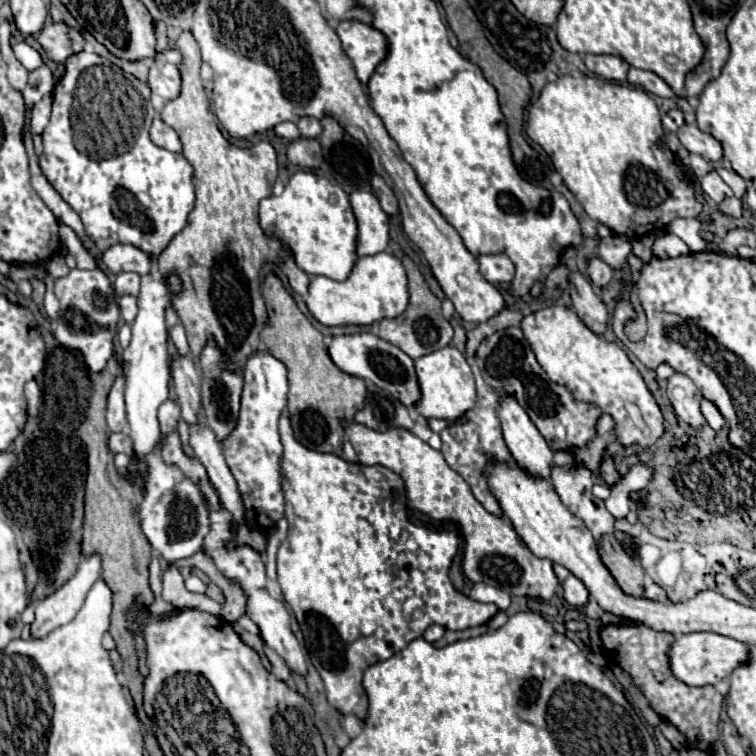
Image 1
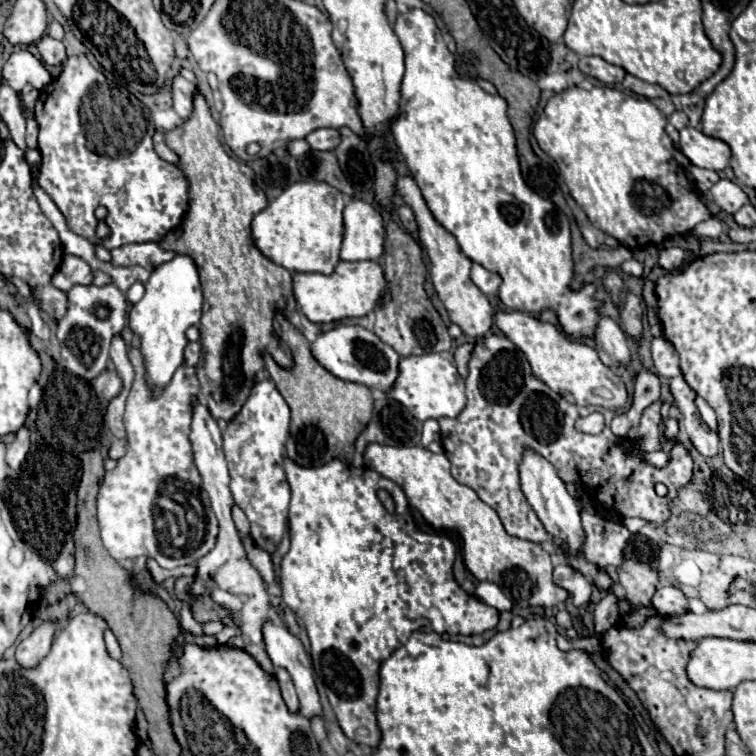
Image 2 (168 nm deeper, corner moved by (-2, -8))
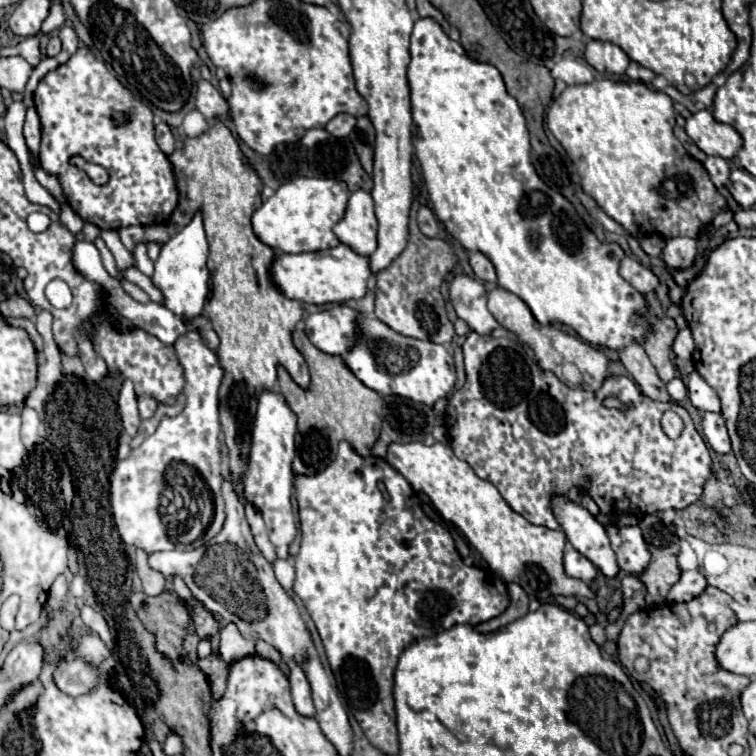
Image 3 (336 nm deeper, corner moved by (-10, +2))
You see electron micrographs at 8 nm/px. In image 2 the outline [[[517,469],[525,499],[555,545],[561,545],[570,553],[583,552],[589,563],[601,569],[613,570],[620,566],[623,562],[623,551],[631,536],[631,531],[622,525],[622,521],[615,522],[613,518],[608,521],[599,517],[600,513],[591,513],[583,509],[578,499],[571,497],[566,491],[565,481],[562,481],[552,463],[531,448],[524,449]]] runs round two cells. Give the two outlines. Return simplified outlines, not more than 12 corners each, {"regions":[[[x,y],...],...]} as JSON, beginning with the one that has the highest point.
{"regions":[[[525,448],[519,481],[555,545],[581,552],[578,499],[552,463]],[[578,503],[589,563],[613,570],[630,539],[622,521]]]}

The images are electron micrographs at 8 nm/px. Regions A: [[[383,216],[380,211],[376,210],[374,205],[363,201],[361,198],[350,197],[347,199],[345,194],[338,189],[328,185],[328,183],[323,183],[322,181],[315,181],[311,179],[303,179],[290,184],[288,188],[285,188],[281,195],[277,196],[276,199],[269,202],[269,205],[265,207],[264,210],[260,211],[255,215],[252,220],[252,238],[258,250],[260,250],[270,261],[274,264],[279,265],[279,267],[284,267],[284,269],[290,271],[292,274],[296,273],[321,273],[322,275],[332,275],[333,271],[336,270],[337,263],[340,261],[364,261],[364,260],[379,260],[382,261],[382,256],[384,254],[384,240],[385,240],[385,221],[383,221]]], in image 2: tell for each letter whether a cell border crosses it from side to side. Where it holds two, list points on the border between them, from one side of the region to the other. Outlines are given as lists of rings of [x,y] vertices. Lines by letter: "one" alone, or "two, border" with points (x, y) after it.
A: two, border (348, 199), (342, 212), (344, 232), (339, 251), (339, 258), (341, 260)

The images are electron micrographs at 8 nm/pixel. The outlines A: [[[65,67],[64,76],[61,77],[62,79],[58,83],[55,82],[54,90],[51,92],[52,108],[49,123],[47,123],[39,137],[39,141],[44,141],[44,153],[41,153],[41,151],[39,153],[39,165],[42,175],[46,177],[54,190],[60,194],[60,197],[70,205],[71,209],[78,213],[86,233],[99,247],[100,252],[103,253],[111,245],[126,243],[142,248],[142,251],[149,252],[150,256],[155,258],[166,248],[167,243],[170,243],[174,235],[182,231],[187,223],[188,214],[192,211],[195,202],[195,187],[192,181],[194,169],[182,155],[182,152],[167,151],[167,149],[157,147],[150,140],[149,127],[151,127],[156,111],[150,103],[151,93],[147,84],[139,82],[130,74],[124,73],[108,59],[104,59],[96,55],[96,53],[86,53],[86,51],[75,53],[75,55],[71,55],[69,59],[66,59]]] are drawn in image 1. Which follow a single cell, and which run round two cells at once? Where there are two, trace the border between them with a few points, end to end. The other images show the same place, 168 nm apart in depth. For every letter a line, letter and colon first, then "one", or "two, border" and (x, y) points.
A: one

